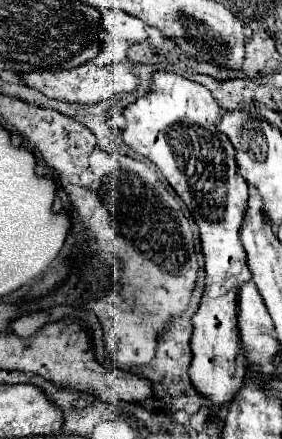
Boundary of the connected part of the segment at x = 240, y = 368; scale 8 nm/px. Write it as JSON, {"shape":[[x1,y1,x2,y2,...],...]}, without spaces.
{"shape":[[156,71,150,81,150,91,122,111,126,119,122,141,138,155,148,157,162,171,200,227,206,259,206,289,192,317,190,377,194,389,202,397,208,397,212,409,228,405,244,385,248,373,248,359,238,339,238,293,252,277,240,243,248,185,238,173,230,139,218,129,220,111,220,105,204,85,188,81,174,71]]}

